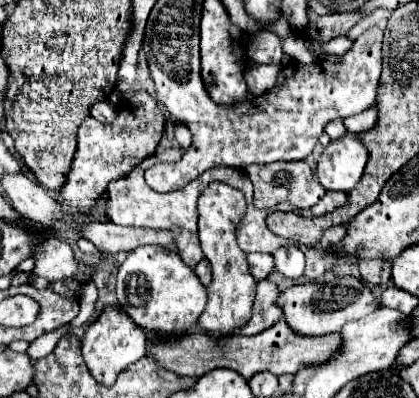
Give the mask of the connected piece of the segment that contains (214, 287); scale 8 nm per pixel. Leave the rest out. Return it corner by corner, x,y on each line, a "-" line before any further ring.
212,182
198,198
198,234
202,242
202,252
210,260
214,276
212,284
208,286
208,306
198,320
200,328
226,328
226,334
232,334
236,328
244,326
252,314
256,280
250,274
246,252
242,252
236,242
236,226
238,220
242,220
244,216
244,194
224,182

